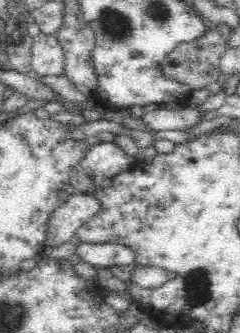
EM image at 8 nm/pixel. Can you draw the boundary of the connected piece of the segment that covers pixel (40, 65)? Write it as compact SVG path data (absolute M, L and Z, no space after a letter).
M41 33L34 38L31 66L33 73L40 76L64 73L64 54L62 46L52 35Z

